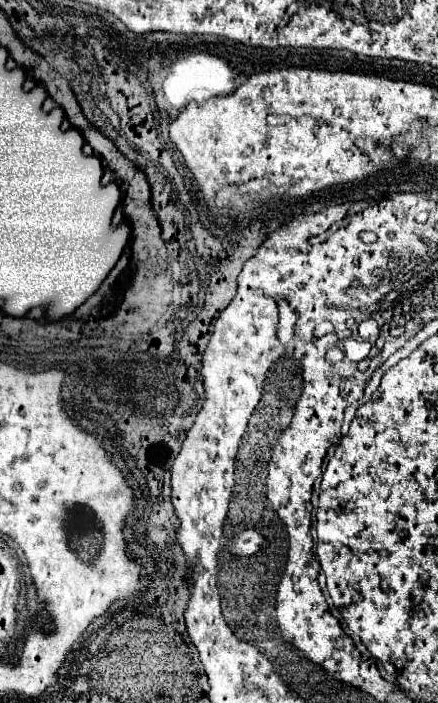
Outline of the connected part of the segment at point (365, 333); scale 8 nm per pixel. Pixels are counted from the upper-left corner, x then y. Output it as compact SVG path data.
M370 318L361 322L357 329L357 335L363 340L374 341L380 333L380 328L376 320Z

